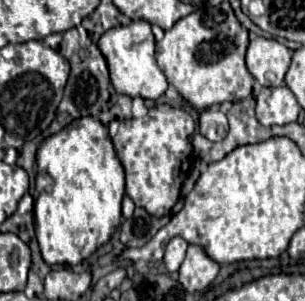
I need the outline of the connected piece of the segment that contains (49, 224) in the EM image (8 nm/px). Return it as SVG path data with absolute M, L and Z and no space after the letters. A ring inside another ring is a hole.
M80 118L70 122L58 134L46 138L36 154L36 200L34 220L36 236L42 250L42 258L50 266L78 266L90 258L100 246L104 246L122 222L122 198L124 198L124 168L114 152L108 128L100 120Z

